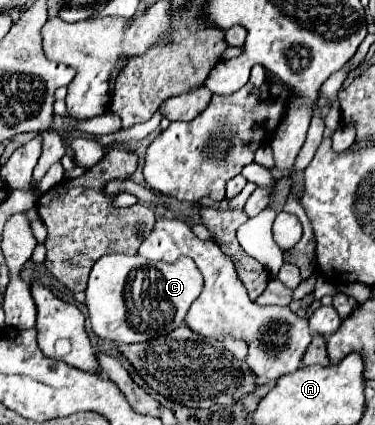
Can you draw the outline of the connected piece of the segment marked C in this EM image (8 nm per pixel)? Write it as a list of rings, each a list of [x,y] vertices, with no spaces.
[[[118,253],[100,257],[90,271],[86,287],[86,309],[92,331],[116,343],[140,343],[166,335],[184,323],[190,305],[202,291],[202,283],[202,275],[190,257],[182,257],[174,263]]]

